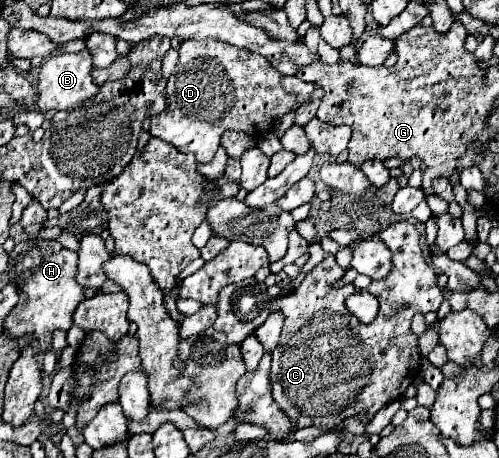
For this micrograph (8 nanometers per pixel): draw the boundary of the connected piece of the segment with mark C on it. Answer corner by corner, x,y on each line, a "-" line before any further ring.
397,221
381,231
379,237
393,253
393,271
383,281
373,281
367,289
379,299
379,313
373,323
363,325
347,311
345,299
357,293
353,285
333,293
333,270
338,270
333,254
328,254
311,275
305,275
295,291
271,301
271,311
281,311
285,317
281,343
271,355
273,399
291,419
297,417
299,429
309,425
331,429
357,413
373,417
385,403
403,397
407,387
419,377
421,355
417,335
411,331
411,319
415,313
439,309
443,301
443,293
437,287
439,275
427,265
419,247
419,231
413,223

